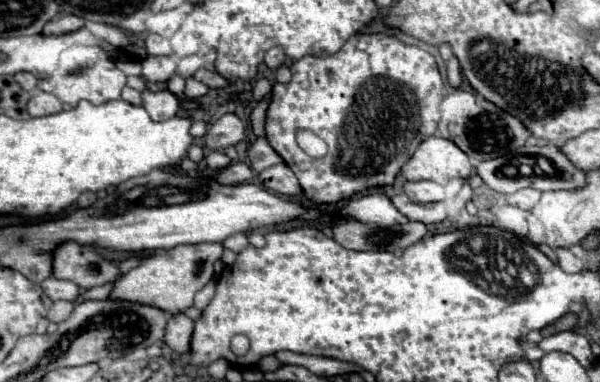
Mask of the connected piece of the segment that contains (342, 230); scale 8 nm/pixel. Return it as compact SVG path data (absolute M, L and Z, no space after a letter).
M354 218L338 222L334 226L334 240L350 250L386 250L386 252L396 252L404 250L416 242L420 242L426 236L428 228L422 222L406 222L406 224L394 224L394 226L378 226L378 224L364 224Z

